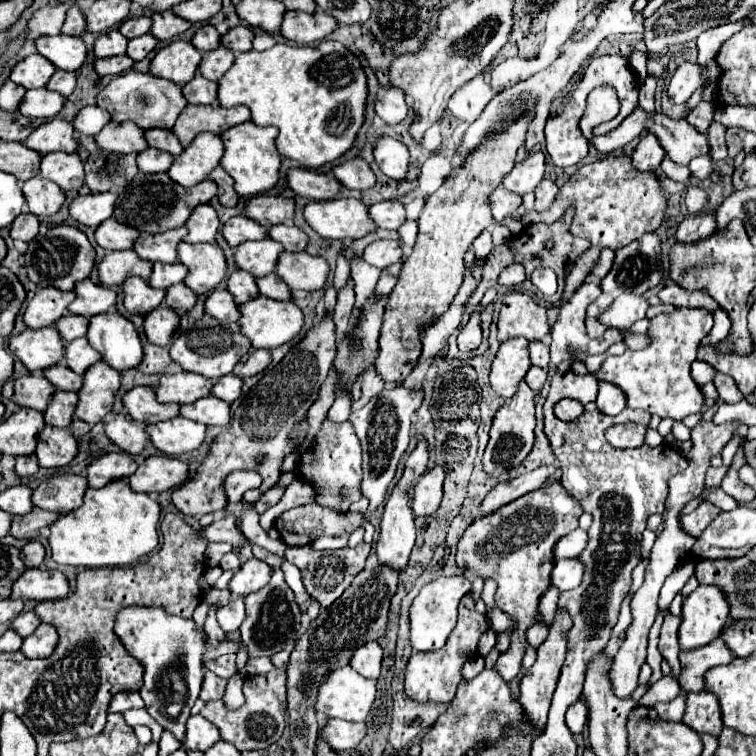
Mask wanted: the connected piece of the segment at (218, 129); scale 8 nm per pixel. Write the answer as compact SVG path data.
M218 102L210 106L188 106L174 124L172 132L178 136L184 148L190 146L196 134L200 132L214 132L222 134L224 130L244 124L250 120L250 110L246 106L224 108Z

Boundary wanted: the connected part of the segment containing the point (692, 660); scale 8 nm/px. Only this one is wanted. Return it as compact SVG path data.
M716 638L710 642L710 646L702 646L698 650L690 652L680 652L680 664L682 664L682 674L678 678L682 692L702 692L704 690L704 674L720 664L730 664L734 660L734 654L722 642L722 638Z

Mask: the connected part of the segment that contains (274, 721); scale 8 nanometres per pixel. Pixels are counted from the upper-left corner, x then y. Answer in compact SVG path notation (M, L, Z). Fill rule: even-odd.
M274 668L266 674L258 676L246 676L244 686L244 706L236 712L224 710L222 702L210 700L200 710L200 716L210 720L218 730L222 740L234 744L240 752L244 750L264 750L270 744L274 744L284 730L284 712L286 712L286 668Z

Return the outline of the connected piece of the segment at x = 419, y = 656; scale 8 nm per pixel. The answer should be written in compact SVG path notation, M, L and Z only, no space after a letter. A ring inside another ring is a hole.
M466 594L460 602L460 610L458 610L458 624L452 630L446 646L442 646L440 650L432 650L432 652L414 652L408 660L406 666L406 694L410 698L416 698L420 702L424 700L434 700L434 702L452 702L456 688L460 684L460 668L466 660L470 660L476 654L476 644L480 640L480 636L490 628L486 616L478 614L474 608L474 600L472 594Z

